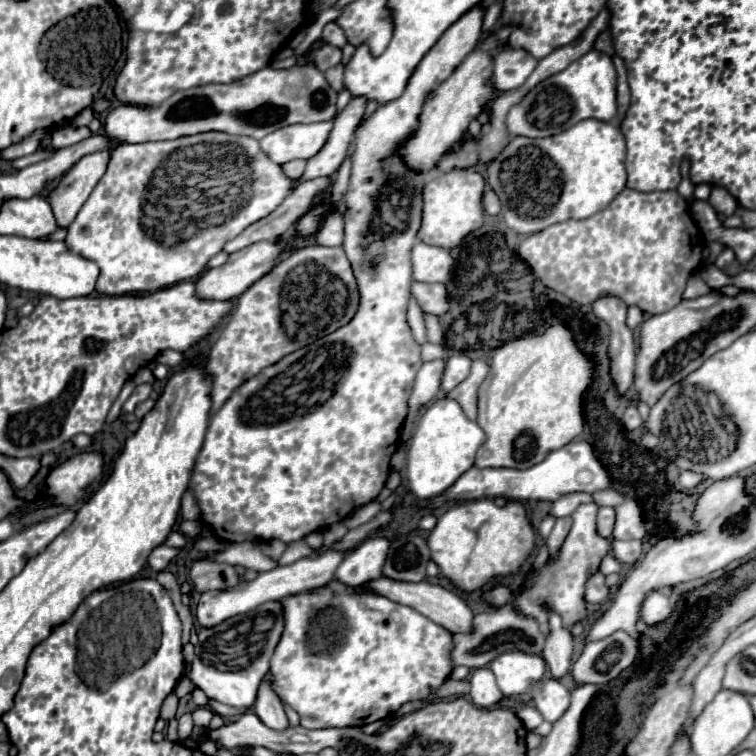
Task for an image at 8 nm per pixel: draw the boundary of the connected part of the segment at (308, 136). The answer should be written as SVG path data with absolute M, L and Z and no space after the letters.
M317 122L309 126L283 126L261 140L263 152L277 164L285 164L295 158L315 156L329 138L333 122Z

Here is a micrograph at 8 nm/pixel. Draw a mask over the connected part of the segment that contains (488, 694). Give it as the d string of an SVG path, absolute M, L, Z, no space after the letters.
M489 668L473 670L469 682L471 682L469 696L477 708L491 708L495 702L499 702L503 698L503 694L499 692L499 688L495 684L493 672Z

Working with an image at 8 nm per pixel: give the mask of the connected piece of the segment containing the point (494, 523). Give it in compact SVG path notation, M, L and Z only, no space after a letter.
M481 498L481 500L469 500L469 502L463 502L463 504L449 508L437 520L435 528L429 532L427 544L431 550L431 558L441 568L441 572L449 580L453 580L457 588L471 592L471 590L479 590L495 576L505 576L505 574L517 572L535 548L535 532L531 528L525 506L521 502L507 500L503 506L497 506L491 498Z

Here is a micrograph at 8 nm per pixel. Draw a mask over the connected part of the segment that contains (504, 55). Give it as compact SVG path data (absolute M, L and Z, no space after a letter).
M503 48L493 54L493 76L491 86L497 92L509 92L519 88L529 74L535 70L537 58L533 58L527 50Z

